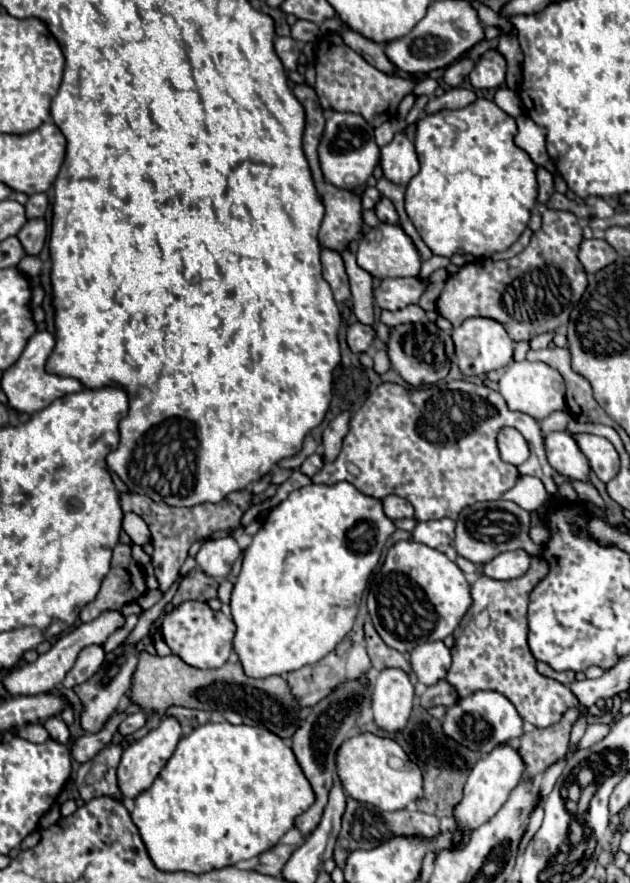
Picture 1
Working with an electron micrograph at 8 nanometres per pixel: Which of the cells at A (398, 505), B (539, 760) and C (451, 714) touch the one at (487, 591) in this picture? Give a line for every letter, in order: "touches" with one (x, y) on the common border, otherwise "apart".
A: apart
B: touches (549, 725)
C: touches (501, 695)

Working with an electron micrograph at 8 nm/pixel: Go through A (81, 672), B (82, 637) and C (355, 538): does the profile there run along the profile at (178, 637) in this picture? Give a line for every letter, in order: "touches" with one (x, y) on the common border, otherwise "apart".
A: apart
B: apart
C: touches (234, 634)

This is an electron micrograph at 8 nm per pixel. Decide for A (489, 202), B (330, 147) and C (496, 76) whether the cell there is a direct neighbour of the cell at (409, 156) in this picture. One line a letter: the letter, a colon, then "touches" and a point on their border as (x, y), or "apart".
A: touches (417, 161)
B: touches (379, 155)
C: apart

